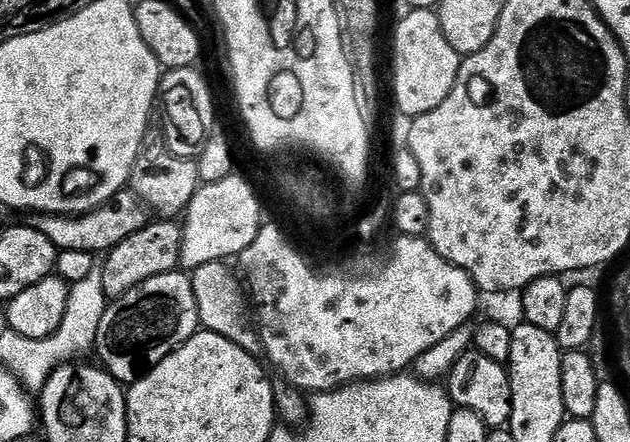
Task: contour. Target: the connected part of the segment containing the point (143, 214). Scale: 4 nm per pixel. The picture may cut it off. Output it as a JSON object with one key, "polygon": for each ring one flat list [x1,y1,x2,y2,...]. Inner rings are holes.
{"polygon":[[126,187,112,201,92,209,90,213,38,213,32,218,31,224,35,231,43,231,43,235,55,243,58,251,87,251,94,255,107,255,119,247,123,239,131,239,135,231,143,231,143,227,150,224,150,221,149,205,132,188]]}

